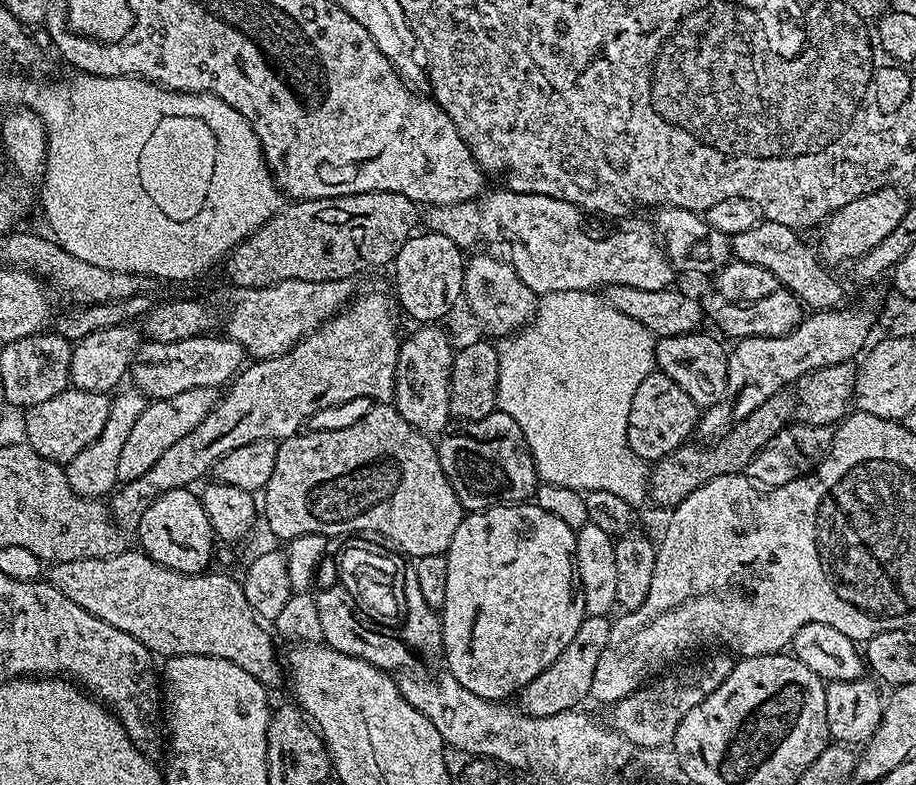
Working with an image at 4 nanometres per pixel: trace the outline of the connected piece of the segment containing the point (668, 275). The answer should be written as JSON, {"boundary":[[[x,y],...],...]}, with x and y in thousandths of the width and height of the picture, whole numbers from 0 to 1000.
{"boundary":[[[551,242],[551,245],[529,243],[527,247],[503,260],[491,260],[487,265],[468,264],[466,289],[471,294],[491,303],[503,318],[520,316],[523,311],[534,311],[555,332],[586,375],[612,372],[614,369],[631,369],[644,372],[658,369],[666,364],[693,364],[695,369],[723,369],[735,361],[736,343],[725,324],[724,315],[711,294],[699,290],[695,296],[668,296],[665,301],[646,302],[636,290],[639,276],[634,266],[622,257],[614,257],[609,252],[600,252],[592,247],[570,247]]]}

